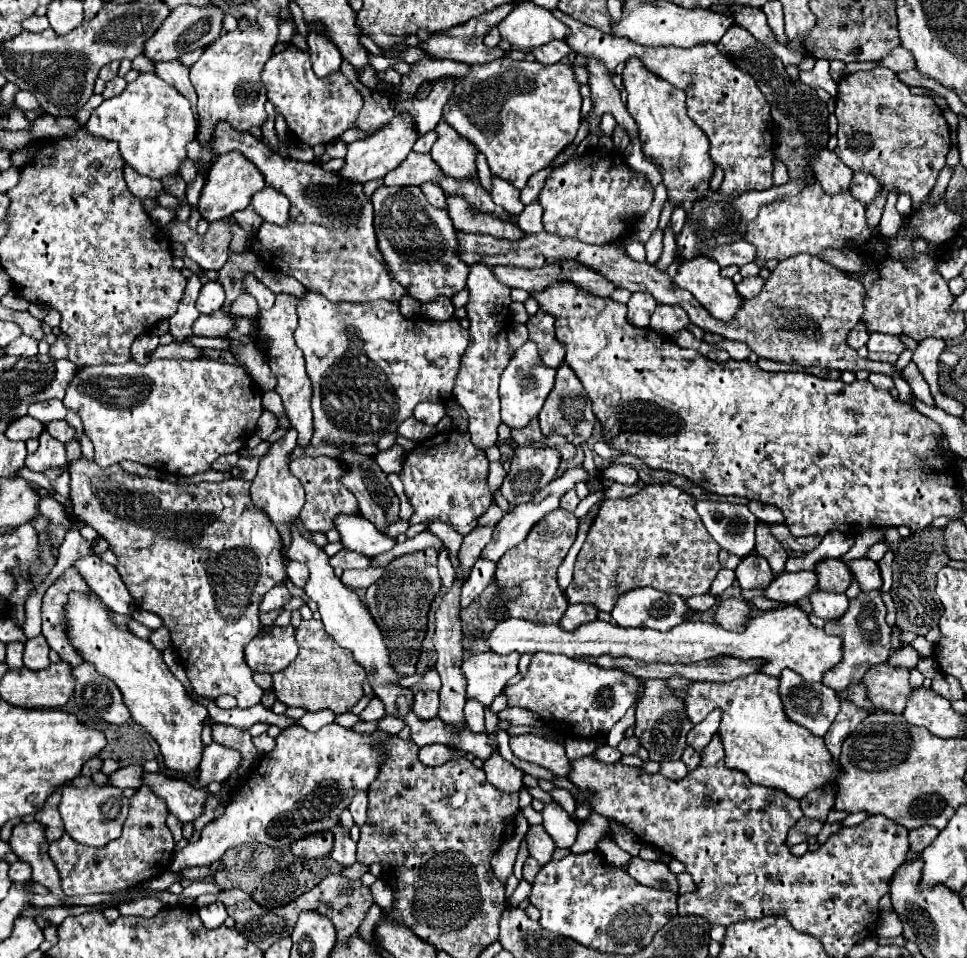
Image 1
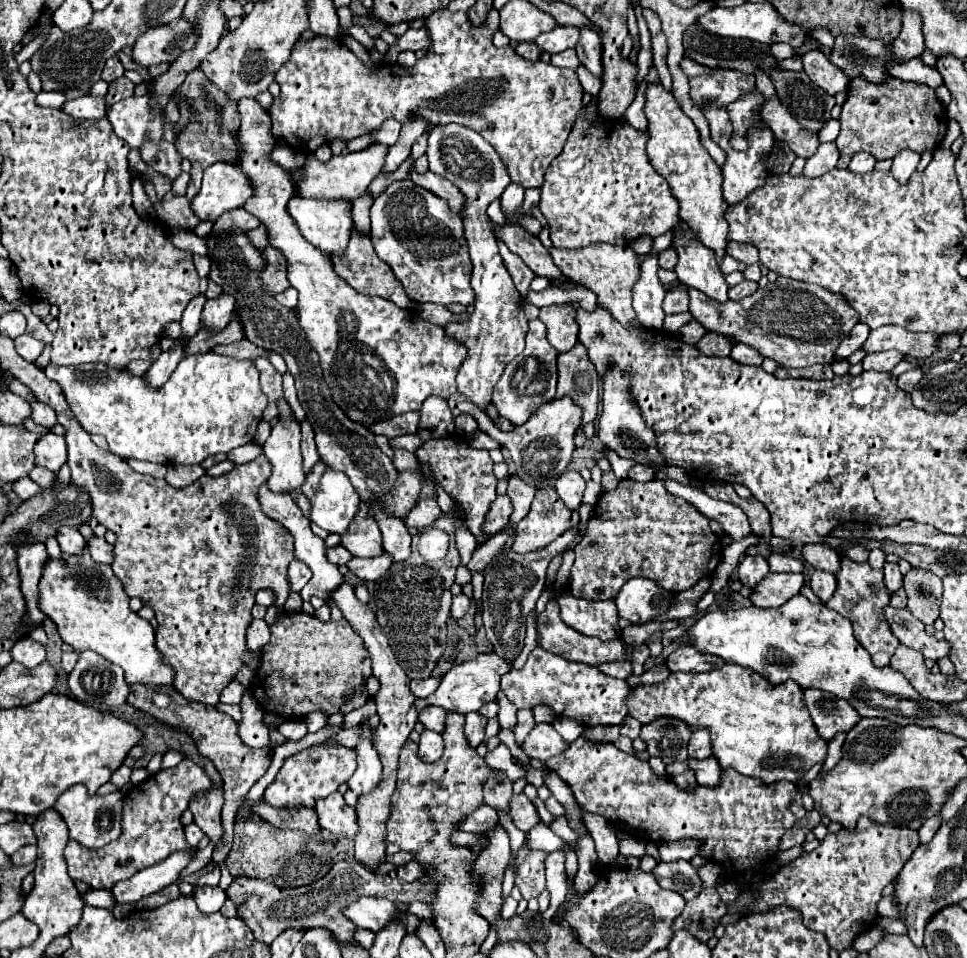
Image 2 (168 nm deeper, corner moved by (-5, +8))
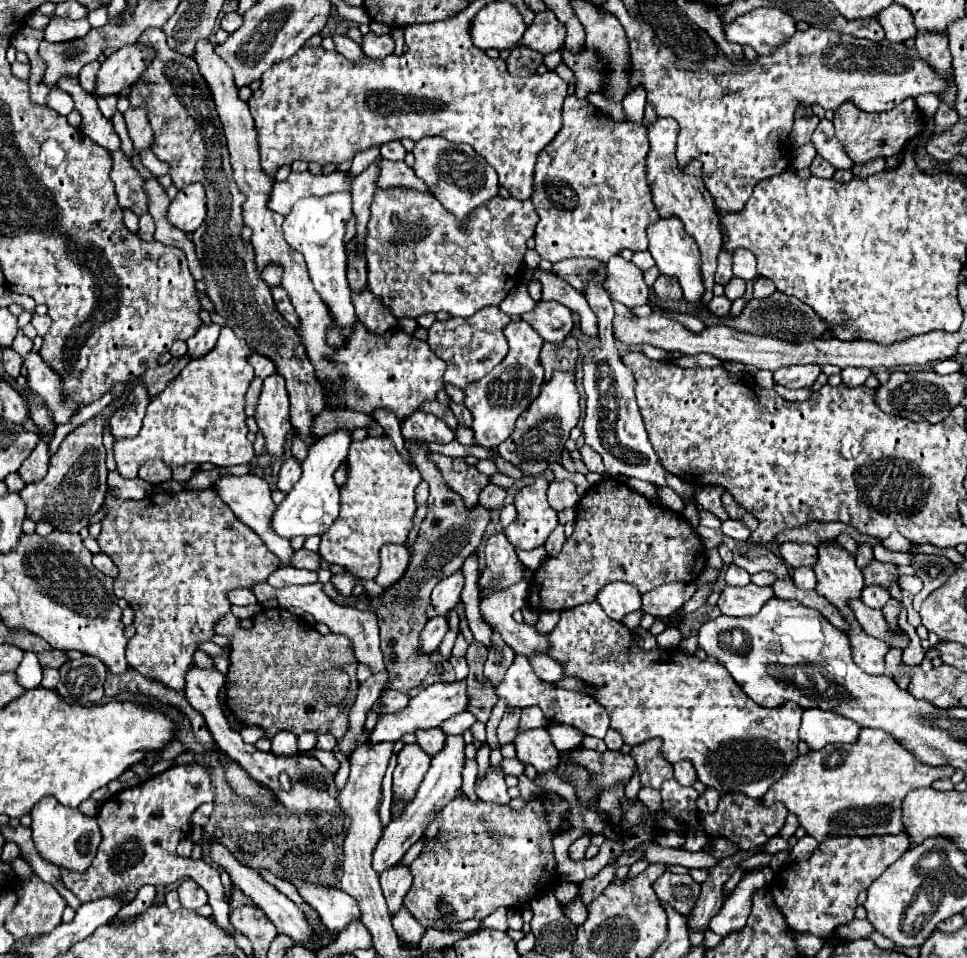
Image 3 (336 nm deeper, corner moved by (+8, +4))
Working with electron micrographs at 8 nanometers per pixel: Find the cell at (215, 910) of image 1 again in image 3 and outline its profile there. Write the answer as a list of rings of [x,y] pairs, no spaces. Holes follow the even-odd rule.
[[[183,880],[179,884],[177,892],[179,892],[181,906],[187,910],[197,910],[197,908],[207,904],[205,890],[201,890],[201,886],[197,886],[197,882],[193,882],[193,880]]]

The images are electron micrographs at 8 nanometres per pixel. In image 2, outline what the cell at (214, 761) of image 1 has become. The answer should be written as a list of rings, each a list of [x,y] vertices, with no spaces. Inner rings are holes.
[[[182,760],[178,766],[160,770],[142,784],[134,786],[124,796],[122,810],[122,834],[118,840],[110,842],[102,850],[86,850],[78,842],[68,842],[64,858],[68,862],[68,874],[72,880],[82,880],[92,888],[112,888],[118,880],[126,880],[132,874],[164,860],[176,850],[188,848],[184,840],[184,826],[180,824],[180,814],[188,808],[188,798],[198,790],[210,788],[210,778],[192,760]]]

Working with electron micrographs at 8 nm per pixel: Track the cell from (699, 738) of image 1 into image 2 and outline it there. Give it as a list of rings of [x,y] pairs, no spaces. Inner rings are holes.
[[[694,730],[690,742],[688,742],[688,754],[692,758],[708,758],[712,754],[710,750],[710,730]]]

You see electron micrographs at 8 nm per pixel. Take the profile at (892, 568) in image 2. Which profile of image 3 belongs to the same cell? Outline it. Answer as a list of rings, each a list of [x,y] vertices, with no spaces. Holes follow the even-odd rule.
[[[879,586],[863,588],[863,594],[861,594],[861,600],[863,600],[869,608],[875,608],[875,610],[883,608],[883,606],[885,606],[885,602],[887,602],[889,598],[891,598],[891,594],[889,594],[889,592],[885,592],[885,590],[881,590]]]

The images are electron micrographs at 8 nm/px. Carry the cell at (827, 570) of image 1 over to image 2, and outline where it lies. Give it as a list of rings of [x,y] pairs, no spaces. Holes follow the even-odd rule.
[[[806,544],[802,548],[802,556],[816,570],[824,570],[824,572],[832,572],[832,574],[838,572],[840,554],[836,550],[832,550],[828,544]]]

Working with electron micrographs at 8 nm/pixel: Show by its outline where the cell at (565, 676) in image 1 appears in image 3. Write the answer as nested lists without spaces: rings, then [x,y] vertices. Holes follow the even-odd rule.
[[[515,656],[513,666],[507,670],[505,680],[495,688],[495,692],[509,706],[527,708],[527,706],[535,706],[537,704],[543,710],[543,714],[545,714],[545,718],[549,722],[561,722],[561,724],[575,726],[577,730],[581,730],[587,736],[605,738],[605,734],[609,730],[609,716],[607,716],[605,708],[595,702],[595,698],[589,698],[589,694],[581,694],[581,692],[573,692],[573,690],[557,690],[549,682],[539,680],[535,676],[535,672],[533,672],[533,668],[531,668],[527,658]]]

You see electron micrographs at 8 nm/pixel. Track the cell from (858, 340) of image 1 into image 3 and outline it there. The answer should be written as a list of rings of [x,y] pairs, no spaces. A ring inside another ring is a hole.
[[[809,364],[809,366],[785,366],[785,368],[779,368],[779,370],[773,372],[773,380],[779,386],[797,390],[797,388],[811,386],[817,380],[819,374],[821,374],[821,368],[815,366],[815,364]]]

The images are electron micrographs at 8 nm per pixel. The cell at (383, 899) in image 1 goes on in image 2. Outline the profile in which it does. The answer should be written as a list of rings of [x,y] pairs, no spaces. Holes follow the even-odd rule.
[[[414,902],[408,905],[408,912],[418,916],[420,919],[432,920],[432,906],[424,902]]]

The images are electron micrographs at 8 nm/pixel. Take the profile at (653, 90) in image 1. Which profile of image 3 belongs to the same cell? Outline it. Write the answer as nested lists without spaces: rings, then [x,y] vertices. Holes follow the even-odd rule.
[[[657,118],[657,122],[649,126],[649,142],[651,142],[651,152],[647,156],[647,178],[653,190],[653,204],[657,206],[661,218],[679,216],[687,234],[695,238],[697,248],[701,252],[701,276],[705,286],[701,304],[707,306],[713,298],[713,284],[715,284],[713,274],[717,266],[717,254],[721,252],[721,230],[717,226],[713,198],[701,180],[701,162],[691,162],[685,168],[679,168],[675,158],[677,122],[673,122],[673,118]]]

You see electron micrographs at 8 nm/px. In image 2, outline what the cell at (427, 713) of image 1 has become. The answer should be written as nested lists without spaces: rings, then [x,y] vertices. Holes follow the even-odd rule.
[[[426,706],[418,712],[418,720],[428,730],[436,730],[436,732],[444,730],[444,718],[446,718],[446,710],[442,710],[440,706]]]

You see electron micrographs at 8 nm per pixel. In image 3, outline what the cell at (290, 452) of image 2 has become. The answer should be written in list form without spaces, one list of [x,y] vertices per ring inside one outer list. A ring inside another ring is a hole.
[[[273,374],[263,380],[263,390],[255,406],[255,422],[265,434],[265,448],[271,458],[281,458],[285,434],[291,430],[289,396],[281,374]]]

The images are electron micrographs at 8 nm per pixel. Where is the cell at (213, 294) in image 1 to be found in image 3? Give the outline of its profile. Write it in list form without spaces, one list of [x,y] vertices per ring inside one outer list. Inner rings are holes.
[[[201,324],[197,334],[187,340],[191,360],[203,358],[205,354],[209,354],[209,350],[213,350],[213,346],[217,342],[217,336],[219,336],[219,330],[221,328],[217,324]]]

